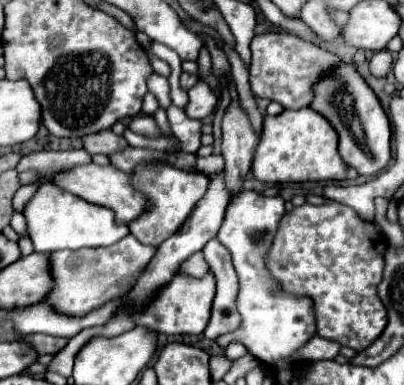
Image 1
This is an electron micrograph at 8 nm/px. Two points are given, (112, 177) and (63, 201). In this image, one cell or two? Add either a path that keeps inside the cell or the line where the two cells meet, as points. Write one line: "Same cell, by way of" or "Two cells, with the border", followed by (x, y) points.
Two cells, with the border (44, 182), (50, 182), (50, 184), (66, 190), (66, 192), (74, 193), (82, 198), (82, 200), (86, 200), (86, 202), (99, 204), (111, 209)

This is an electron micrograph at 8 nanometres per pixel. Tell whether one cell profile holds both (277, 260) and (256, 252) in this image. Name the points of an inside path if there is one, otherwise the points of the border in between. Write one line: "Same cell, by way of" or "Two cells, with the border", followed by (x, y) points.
Two cells, with the border (281, 220), (266, 260), (266, 268), (270, 271), (272, 278), (277, 282), (282, 292), (295, 296)

